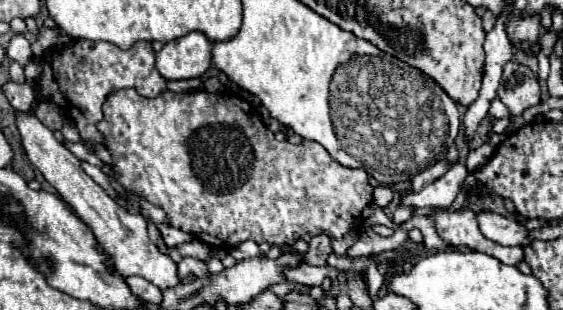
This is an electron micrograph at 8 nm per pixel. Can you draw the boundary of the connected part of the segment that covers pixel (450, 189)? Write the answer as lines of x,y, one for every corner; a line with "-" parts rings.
453,164
445,176
435,180
433,184
425,186
423,190
405,190
399,196
399,206
411,208
449,208
457,198
469,170
465,164

